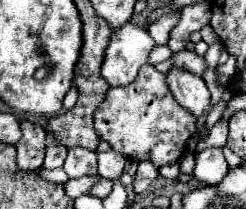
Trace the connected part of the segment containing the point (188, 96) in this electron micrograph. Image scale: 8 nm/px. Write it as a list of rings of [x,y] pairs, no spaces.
[[[173,67],[167,73],[167,87],[175,101],[195,117],[203,115],[209,105],[209,89],[205,81],[185,67]]]

